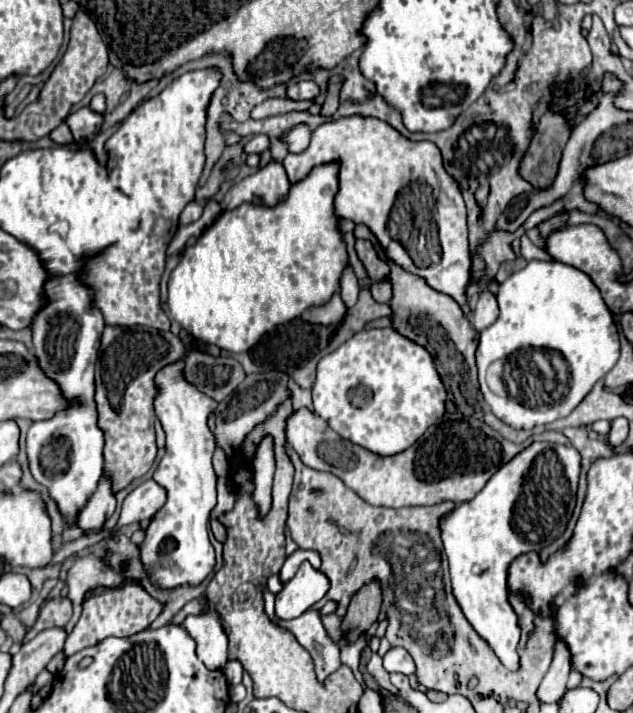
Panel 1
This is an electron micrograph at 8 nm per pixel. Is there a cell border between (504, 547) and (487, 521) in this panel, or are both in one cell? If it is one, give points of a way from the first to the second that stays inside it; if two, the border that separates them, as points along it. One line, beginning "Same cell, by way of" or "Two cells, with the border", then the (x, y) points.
Same cell, by way of (504, 545), (490, 529)

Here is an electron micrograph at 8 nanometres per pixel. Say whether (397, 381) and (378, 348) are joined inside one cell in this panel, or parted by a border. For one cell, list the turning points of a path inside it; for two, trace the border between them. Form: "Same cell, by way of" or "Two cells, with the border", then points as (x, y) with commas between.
Same cell, by way of (399, 380), (390, 372)

